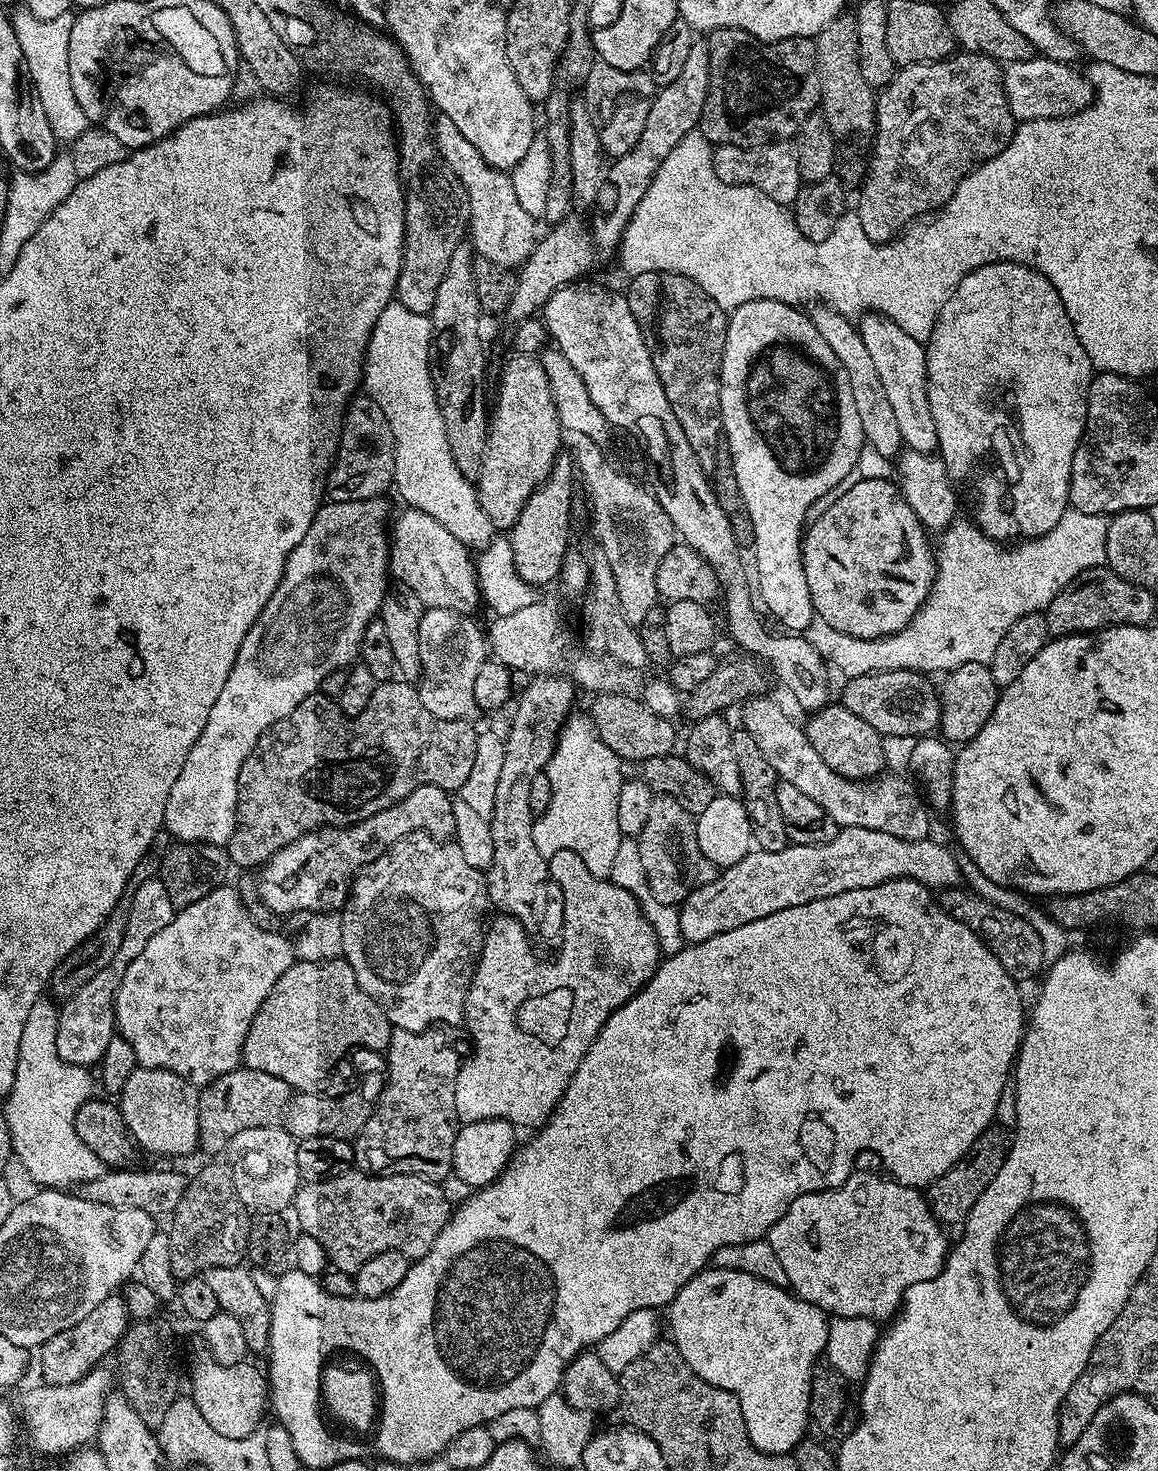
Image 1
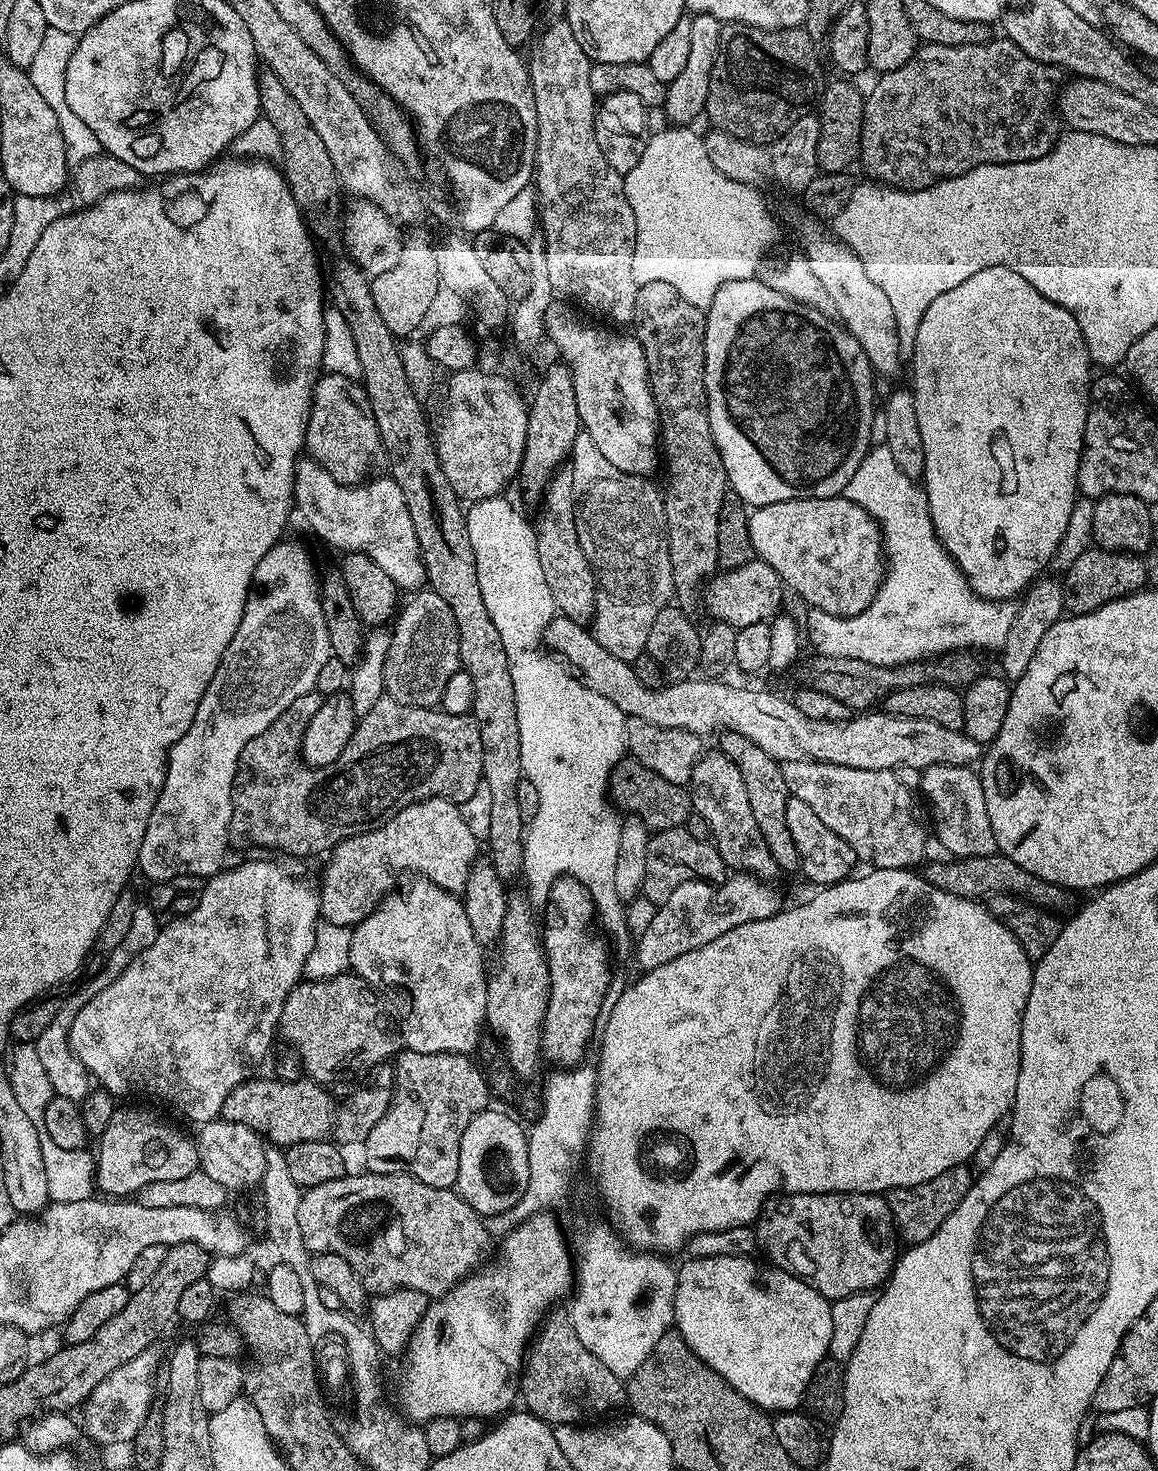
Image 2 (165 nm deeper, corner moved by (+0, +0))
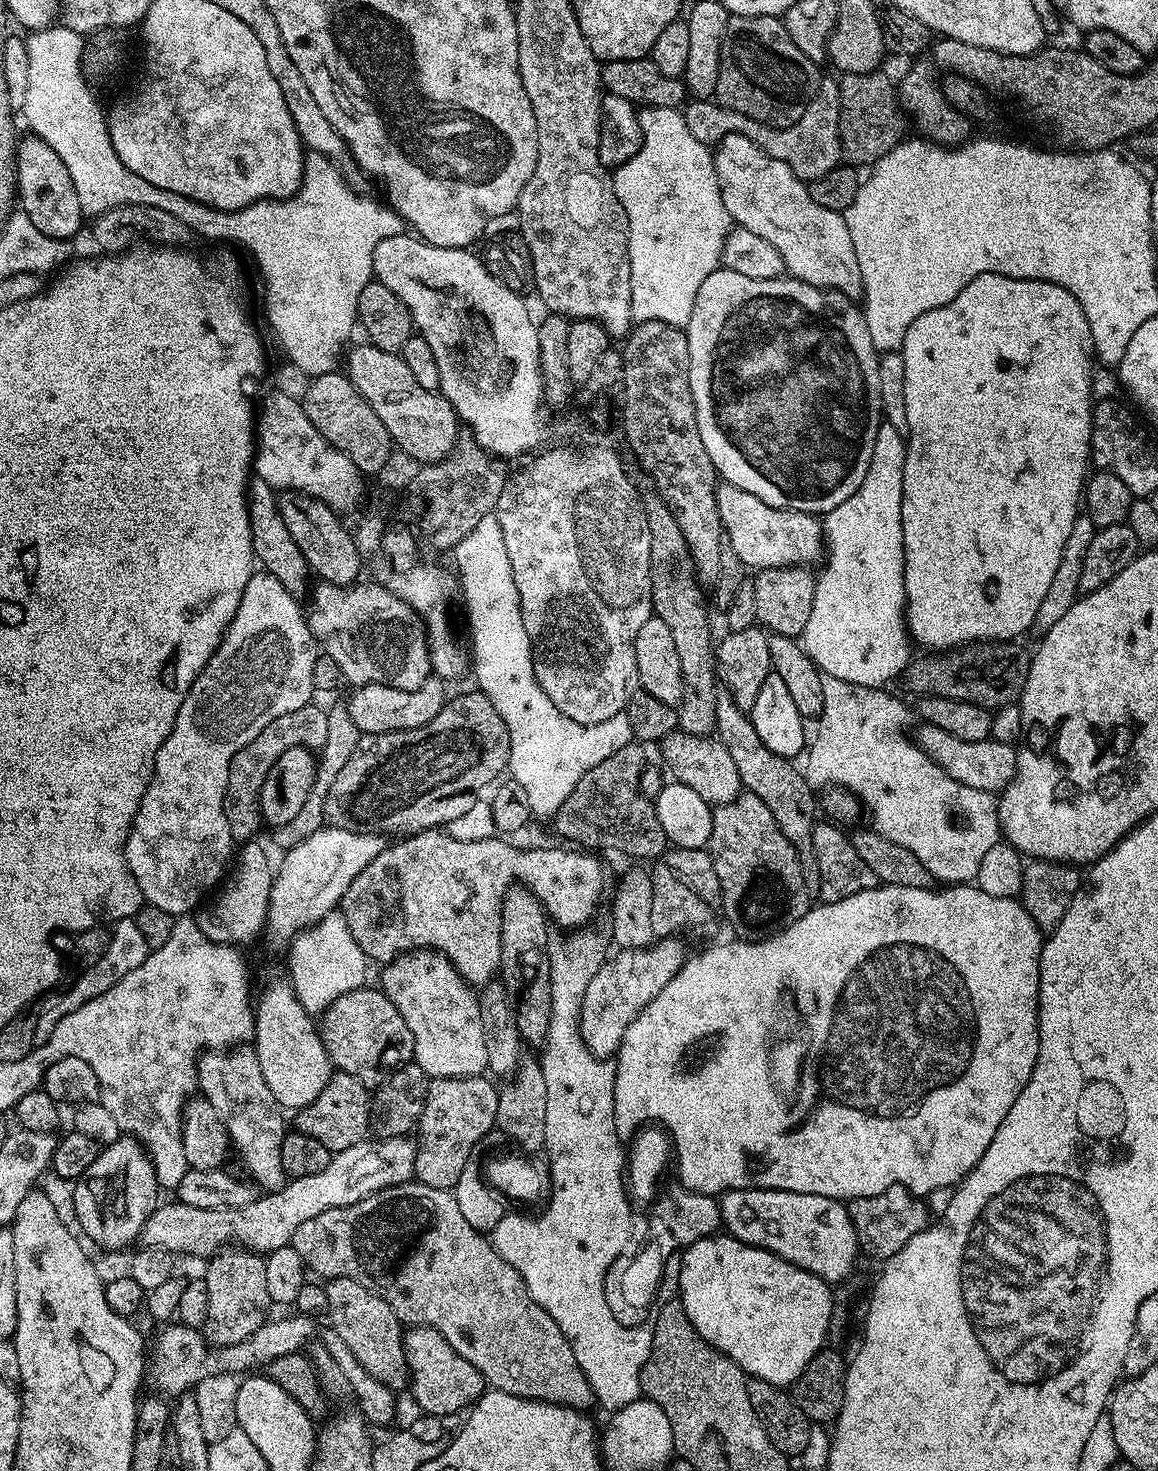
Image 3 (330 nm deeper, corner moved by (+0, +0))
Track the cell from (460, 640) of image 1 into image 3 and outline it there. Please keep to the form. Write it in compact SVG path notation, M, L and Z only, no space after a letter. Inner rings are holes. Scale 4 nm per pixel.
M323 582L311 589L312 609L306 615L312 636L322 649L323 655L338 662L338 670L345 681L352 686L362 684L385 684L398 690L414 690L422 686L433 675L432 659L428 653L428 633L423 619L404 600L387 591L383 584L357 582L347 588Z

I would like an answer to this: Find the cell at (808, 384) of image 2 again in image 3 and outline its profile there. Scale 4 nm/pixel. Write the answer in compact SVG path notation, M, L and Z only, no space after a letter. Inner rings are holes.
M721 266L710 274L710 278L706 278L706 282L702 282L702 286L698 286L686 325L686 335L690 350L690 390L694 394L698 434L702 434L702 446L706 446L706 454L710 454L712 465L727 483L746 490L746 494L754 494L754 498L762 498L766 506L813 514L827 514L834 510L834 506L846 502L846 498L850 498L850 494L862 486L862 478L866 478L866 470L870 470L870 454L874 454L878 426L882 423L878 378L880 356L874 342L870 342L870 330L864 321L861 305L853 297L843 296L831 288L815 288L795 278L745 278L743 274Z

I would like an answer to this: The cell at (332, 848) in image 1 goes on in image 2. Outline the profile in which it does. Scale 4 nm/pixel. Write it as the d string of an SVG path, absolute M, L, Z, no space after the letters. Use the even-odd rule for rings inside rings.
M431 796L428 800L414 802L402 810L398 810L398 814L394 814L394 818L390 818L384 824L379 824L377 828L372 828L369 832L363 832L357 836L346 838L341 844L336 845L334 851L327 857L329 860L328 865L324 868L324 881L319 881L318 884L320 890L320 910L323 919L329 924L342 926L343 928L352 928L353 926L360 924L375 908L377 908L377 906L379 906L384 900L384 897L397 887L396 879L398 879L403 872L416 872L412 874L425 880L429 880L430 882L434 882L438 887L446 889L447 892L455 892L457 894L463 893L466 882L468 881L468 875L472 873L472 866L477 863L478 856L476 856L476 851L478 851L479 848L481 851L481 841L476 839L474 834L470 832L469 827L466 826L466 822L463 821L459 807L453 804L452 801L442 798L441 796Z

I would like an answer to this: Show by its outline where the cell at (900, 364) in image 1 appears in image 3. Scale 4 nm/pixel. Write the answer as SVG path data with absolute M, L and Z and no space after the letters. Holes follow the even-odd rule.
M726 134L726 138L722 138L715 149L714 159L726 210L739 227L758 234L758 238L766 238L766 242L770 242L770 246L782 254L782 262L789 277L812 284L815 288L831 288L843 296L863 297L864 272L858 270L858 254L854 254L854 242L850 242L850 230L846 230L843 215L826 210L826 206L818 206L818 202L810 198L808 184L796 177L786 162L778 162L778 158L768 156L742 134Z

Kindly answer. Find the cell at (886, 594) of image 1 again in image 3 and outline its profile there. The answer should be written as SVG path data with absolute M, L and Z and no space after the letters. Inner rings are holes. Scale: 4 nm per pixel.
M727 482L717 487L716 501L726 543L734 546L734 554L742 558L745 569L812 566L825 555L824 529L813 513L766 506L762 498L754 498L754 494Z

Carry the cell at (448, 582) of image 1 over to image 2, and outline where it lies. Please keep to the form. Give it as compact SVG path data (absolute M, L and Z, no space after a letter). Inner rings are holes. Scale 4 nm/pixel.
M301 458L296 462L292 498L298 516L300 512L301 518L312 527L313 534L316 535L318 539L325 540L330 547L341 548L341 553L344 554L350 552L361 552L362 554L366 554L371 560L378 562L378 566L382 566L382 570L386 570L386 574L390 574L390 578L396 583L397 589L404 590L404 588L412 588L411 590L416 590L425 583L426 577L424 574L424 563L420 557L420 547L418 546L416 535L414 534L414 521L410 519L410 510L406 510L406 498L402 498L402 490L398 487L398 482L394 482L390 478L373 478L362 484L340 484L328 471L325 470L325 468L323 468L323 466L321 466L321 464L317 464L316 461L311 458Z

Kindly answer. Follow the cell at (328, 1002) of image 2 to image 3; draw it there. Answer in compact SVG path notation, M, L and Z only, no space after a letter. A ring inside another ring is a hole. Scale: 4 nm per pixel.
M365 986L342 994L342 998L334 1001L319 1017L318 1027L328 1056L332 1059L333 1069L356 1076L358 1082L365 1084L369 1090L379 1088L396 1069L409 1063L414 1057L414 1034L410 1034L410 1026L406 1026L394 1002L390 1002L388 995L379 987Z

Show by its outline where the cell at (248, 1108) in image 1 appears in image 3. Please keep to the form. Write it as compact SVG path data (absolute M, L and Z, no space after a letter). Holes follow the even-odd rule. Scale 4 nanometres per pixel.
M339 1070L333 1071L330 1082L310 1106L299 1109L295 1113L295 1131L310 1134L310 1138L318 1138L322 1146L326 1146L333 1154L346 1150L350 1146L358 1146L369 1139L372 1126L372 1097L370 1090L356 1076Z

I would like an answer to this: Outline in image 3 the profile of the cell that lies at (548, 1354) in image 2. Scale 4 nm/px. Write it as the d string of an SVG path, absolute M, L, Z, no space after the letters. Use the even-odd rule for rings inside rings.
M419 1182L395 1184L389 1188L383 1188L350 1206L322 1210L322 1214L317 1214L315 1218L302 1222L302 1226L298 1226L290 1246L294 1250L298 1250L305 1269L309 1273L317 1272L318 1275L324 1276L320 1278L333 1276L354 1278L365 1284L371 1292L378 1293L405 1325L438 1330L438 1334L442 1334L442 1338L446 1338L446 1342L450 1342L450 1346L454 1346L454 1350L458 1350L458 1354L462 1354L462 1358L466 1358L466 1362L470 1362L470 1366L474 1366L481 1372L485 1381L495 1391L505 1392L512 1397L544 1400L548 1404L561 1404L567 1408L581 1410L588 1410L588 1407L596 1404L594 1390L590 1386L590 1382L586 1382L586 1378L578 1366L578 1358L574 1358L574 1350L570 1350L570 1342L566 1338L566 1334L562 1334L558 1322L554 1322L554 1318L550 1318L550 1314L546 1314L546 1310L542 1306L538 1306L538 1302L534 1302L534 1298L530 1298L530 1294L526 1290L526 1282L520 1276L520 1272L497 1254L496 1249L492 1247L491 1239L485 1233L474 1230L474 1226L470 1226L470 1222L466 1222L462 1210L458 1210L455 1195L449 1189L426 1186Z

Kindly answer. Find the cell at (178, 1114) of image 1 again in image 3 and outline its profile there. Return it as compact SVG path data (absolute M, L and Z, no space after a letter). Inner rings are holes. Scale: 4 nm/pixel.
M131 1138L115 1140L113 1144L97 1151L94 1162L90 1162L86 1174L75 1181L75 1185L76 1224L79 1231L84 1231L100 1248L124 1248L131 1240L135 1241L144 1228L148 1215L158 1207L161 1199L159 1196L162 1195L160 1183L156 1181L156 1167L140 1141Z

